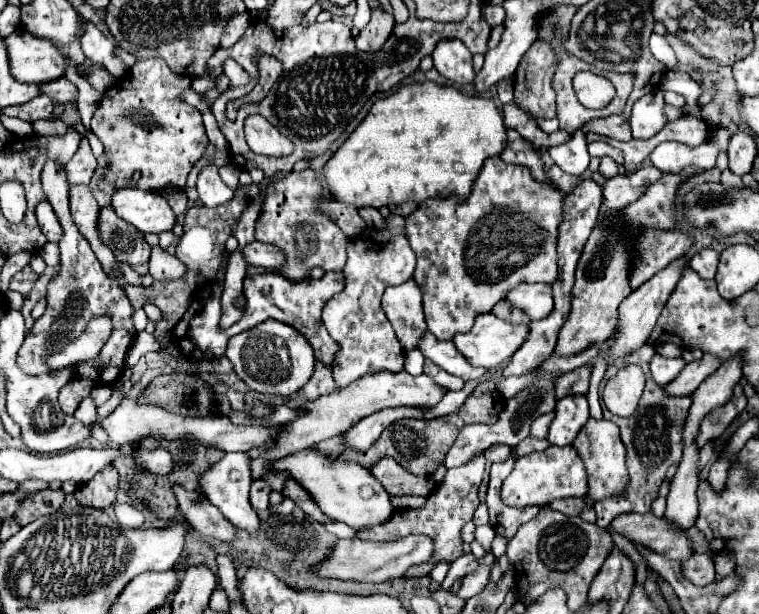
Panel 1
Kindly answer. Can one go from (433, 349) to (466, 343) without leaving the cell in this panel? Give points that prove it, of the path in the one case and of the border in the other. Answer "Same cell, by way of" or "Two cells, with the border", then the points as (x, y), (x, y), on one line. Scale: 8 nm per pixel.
Two cells, with the border (453, 341), (457, 350), (465, 356), (471, 366), (491, 370)

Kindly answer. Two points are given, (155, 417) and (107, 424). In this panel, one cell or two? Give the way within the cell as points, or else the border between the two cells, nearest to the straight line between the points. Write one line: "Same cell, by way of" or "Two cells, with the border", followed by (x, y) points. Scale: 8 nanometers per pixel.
Same cell, by way of (131, 425)

